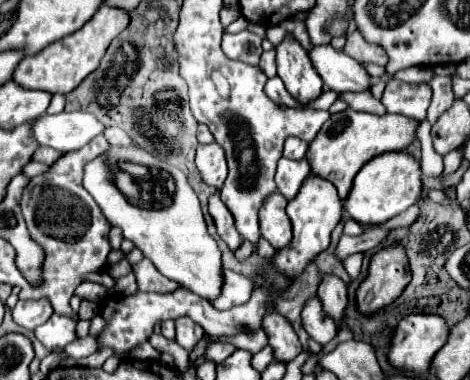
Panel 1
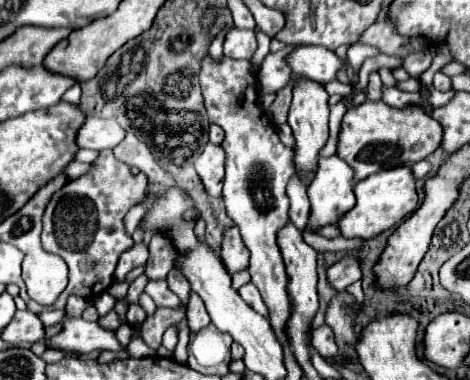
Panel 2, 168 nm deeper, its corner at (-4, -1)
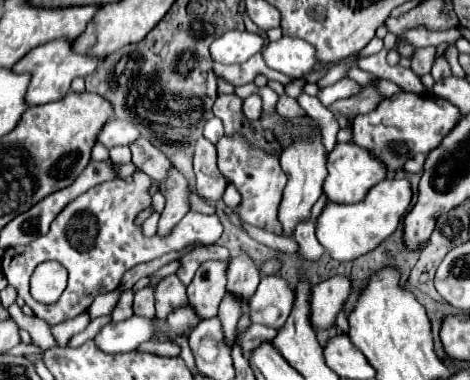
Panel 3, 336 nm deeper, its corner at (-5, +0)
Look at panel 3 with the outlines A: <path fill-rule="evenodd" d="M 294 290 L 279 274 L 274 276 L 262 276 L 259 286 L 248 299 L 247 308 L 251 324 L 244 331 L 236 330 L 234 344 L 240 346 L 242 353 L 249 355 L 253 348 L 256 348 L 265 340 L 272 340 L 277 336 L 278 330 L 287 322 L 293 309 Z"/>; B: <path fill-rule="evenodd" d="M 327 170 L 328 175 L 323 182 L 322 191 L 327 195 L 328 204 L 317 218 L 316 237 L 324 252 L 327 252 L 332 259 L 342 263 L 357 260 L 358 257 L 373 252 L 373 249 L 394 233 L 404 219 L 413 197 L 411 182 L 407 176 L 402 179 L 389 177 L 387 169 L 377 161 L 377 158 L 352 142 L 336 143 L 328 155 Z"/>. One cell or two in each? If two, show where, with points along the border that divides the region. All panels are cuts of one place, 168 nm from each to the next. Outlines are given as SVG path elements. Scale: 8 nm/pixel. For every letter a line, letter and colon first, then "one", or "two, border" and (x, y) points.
A: two, border (251, 324), (256, 322), (278, 329)
B: two, border (388, 177), (377, 182), (363, 198), (356, 202), (343, 204), (333, 202), (328, 204)

